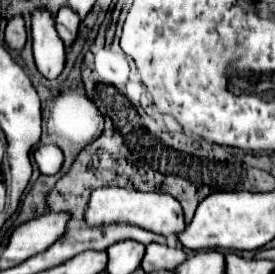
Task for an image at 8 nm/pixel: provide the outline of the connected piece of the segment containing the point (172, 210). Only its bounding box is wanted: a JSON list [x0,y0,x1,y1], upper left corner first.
[87,187,185,235]

